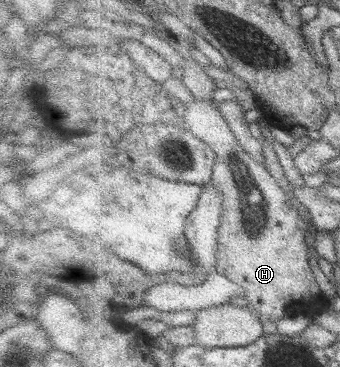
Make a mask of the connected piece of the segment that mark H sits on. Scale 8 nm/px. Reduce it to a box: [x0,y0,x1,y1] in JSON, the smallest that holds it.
[185,100,320,323]

